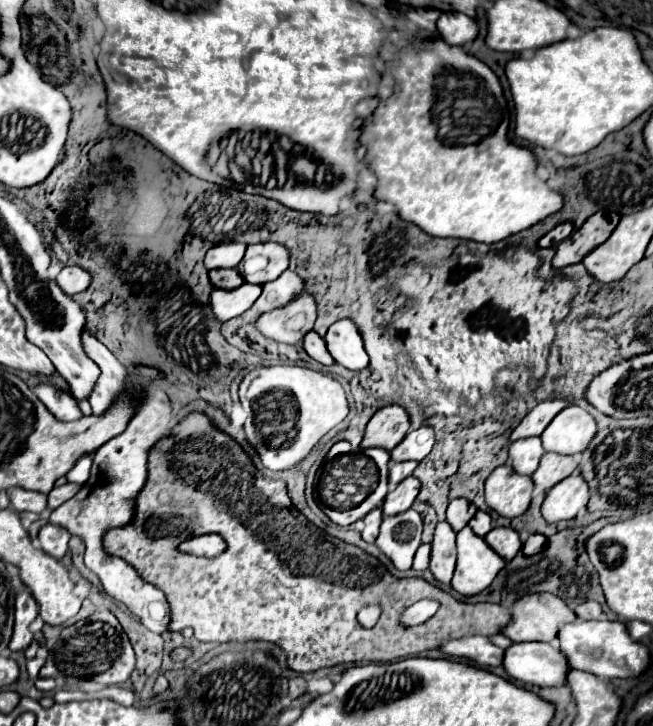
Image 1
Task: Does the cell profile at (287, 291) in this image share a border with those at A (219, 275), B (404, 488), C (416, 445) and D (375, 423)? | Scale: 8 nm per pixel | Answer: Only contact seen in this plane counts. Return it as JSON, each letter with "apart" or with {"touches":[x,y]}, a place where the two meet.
{"A":"apart","B":"apart","C":"apart","D":"apart"}

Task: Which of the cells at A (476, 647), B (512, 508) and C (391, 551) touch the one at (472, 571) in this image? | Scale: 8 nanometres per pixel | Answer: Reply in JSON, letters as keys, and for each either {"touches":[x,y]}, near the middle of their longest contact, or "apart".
{"A":"apart","B":"apart","C":"apart"}

